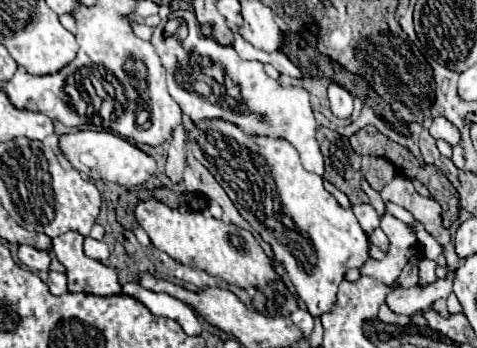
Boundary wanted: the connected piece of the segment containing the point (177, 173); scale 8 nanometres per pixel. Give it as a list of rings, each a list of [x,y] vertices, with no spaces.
[[[179,125],[173,131],[173,139],[171,139],[171,145],[169,145],[169,157],[167,157],[167,163],[165,163],[165,173],[173,183],[183,179],[183,171],[185,171],[185,141],[187,141],[185,127]]]

